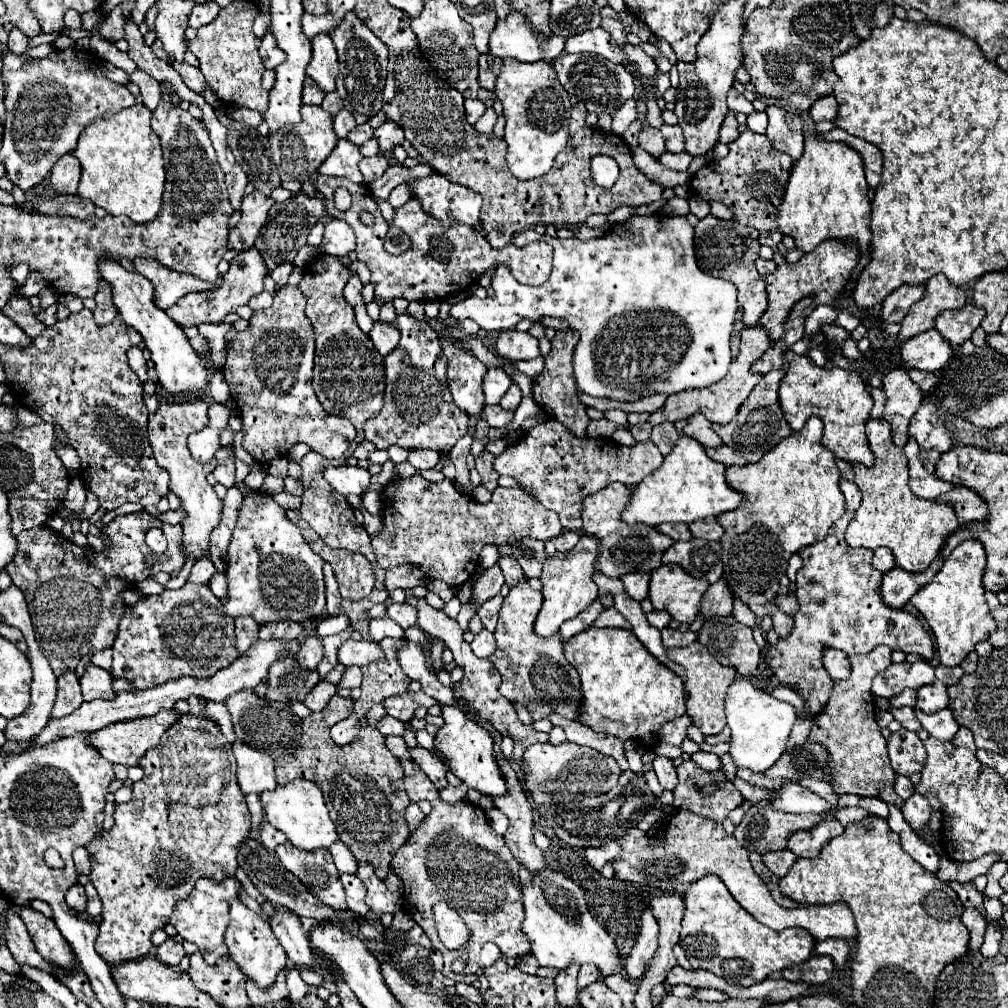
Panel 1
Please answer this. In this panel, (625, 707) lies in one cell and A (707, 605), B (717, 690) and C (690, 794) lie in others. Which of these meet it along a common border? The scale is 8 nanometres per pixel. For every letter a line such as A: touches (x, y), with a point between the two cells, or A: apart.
A: apart
B: touches (684, 697)
C: apart

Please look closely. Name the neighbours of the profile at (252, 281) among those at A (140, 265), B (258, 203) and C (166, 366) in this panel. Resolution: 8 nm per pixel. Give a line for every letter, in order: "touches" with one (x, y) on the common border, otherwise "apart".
A: touches (190, 292)
B: touches (245, 249)
C: touches (173, 319)

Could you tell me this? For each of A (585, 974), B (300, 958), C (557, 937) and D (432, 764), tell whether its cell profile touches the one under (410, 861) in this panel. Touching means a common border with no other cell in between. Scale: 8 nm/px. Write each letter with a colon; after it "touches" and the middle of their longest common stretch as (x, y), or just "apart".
A: apart
B: apart
C: touches (523, 919)
D: touches (425, 773)

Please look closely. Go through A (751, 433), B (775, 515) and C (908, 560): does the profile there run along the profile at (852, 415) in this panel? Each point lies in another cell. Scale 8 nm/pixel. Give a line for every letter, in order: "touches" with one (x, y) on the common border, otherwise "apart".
A: touches (780, 404)
B: touches (822, 433)
C: touches (868, 444)

